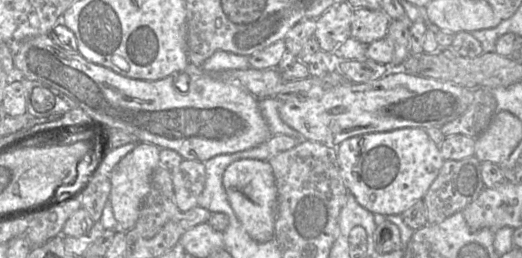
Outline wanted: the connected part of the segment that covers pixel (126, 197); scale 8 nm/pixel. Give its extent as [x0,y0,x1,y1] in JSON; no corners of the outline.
[109,142,160,230]

